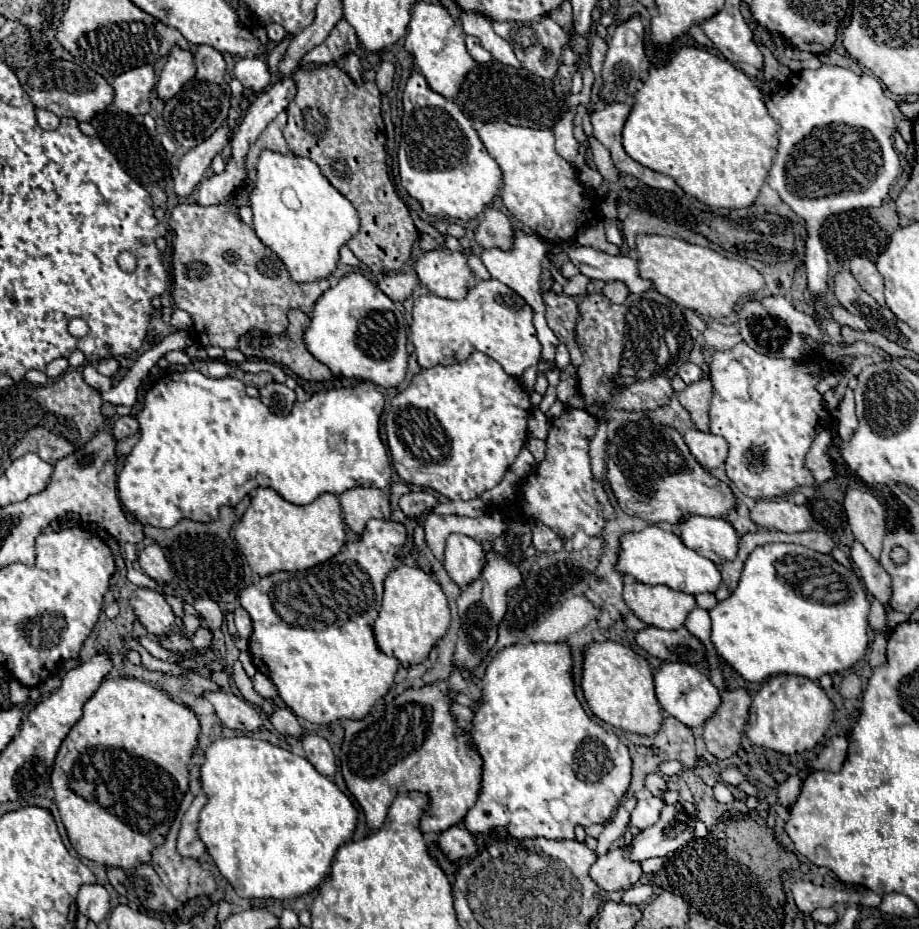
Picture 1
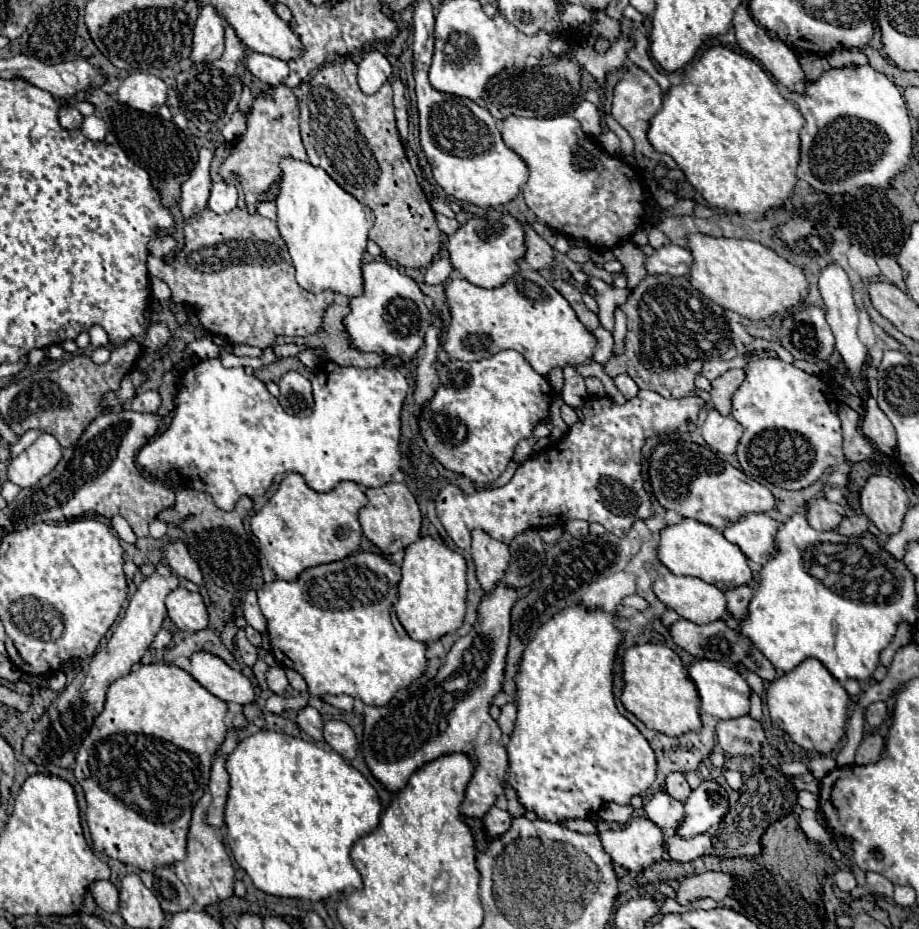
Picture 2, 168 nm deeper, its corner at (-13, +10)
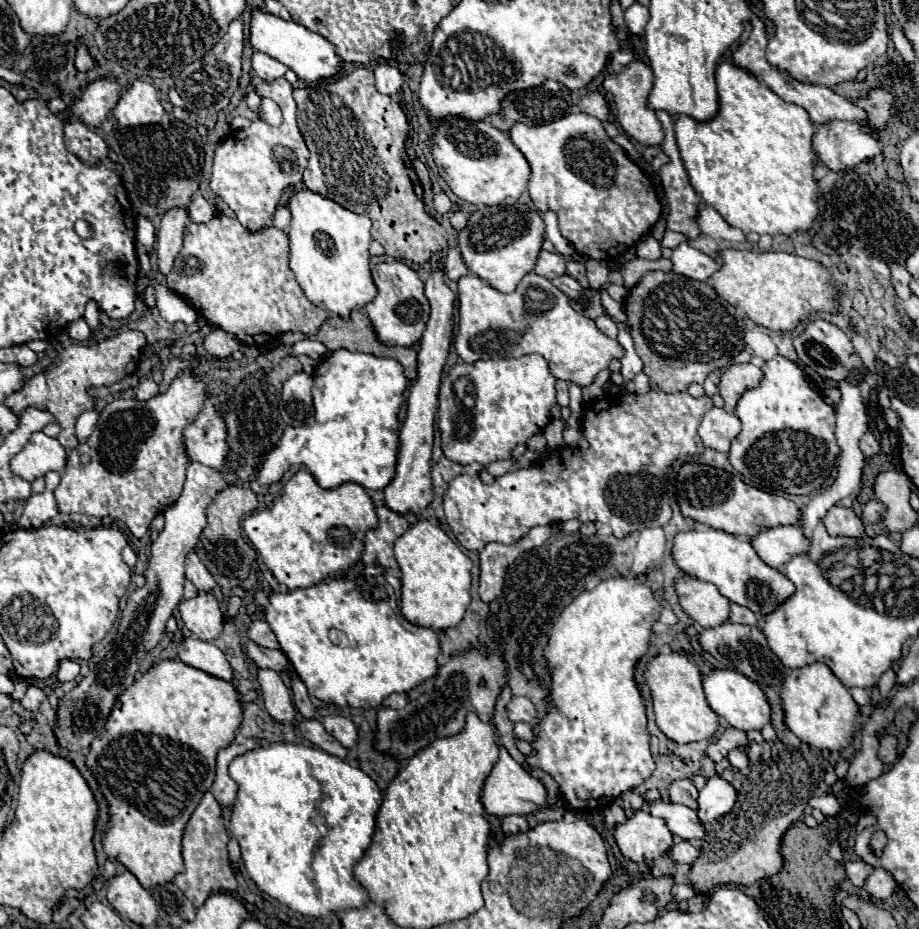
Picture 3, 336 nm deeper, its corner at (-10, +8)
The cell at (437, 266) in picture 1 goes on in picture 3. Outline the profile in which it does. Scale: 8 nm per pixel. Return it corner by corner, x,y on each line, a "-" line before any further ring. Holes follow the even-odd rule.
525,204
515,206
485,206
473,212
467,226
459,232
459,252
469,272
487,280
499,292
513,292
517,282
533,270
541,242
545,236
545,224
541,214

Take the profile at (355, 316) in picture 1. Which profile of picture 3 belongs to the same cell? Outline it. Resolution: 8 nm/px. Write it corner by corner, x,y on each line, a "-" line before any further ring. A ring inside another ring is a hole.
381,262
371,270
373,282
377,286
377,296
365,306
377,340
385,346
415,346
421,340
429,318
429,302
423,294
423,282
415,270
403,262

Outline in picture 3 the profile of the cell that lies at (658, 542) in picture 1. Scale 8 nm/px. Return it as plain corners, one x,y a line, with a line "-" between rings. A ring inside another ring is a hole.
699,528
699,530
689,530
689,532
679,532
673,538
671,556
673,556
673,562
685,574
715,584
725,598
729,598
735,604
751,608
755,614
759,614
759,618
769,614
795,590
795,586
781,572
767,566
755,554
747,538
739,538
723,530

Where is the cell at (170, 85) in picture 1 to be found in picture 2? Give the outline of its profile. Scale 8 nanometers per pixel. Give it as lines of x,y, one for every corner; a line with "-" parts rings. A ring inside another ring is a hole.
210,4
202,6
194,28
194,50
192,50
194,62
210,62
222,56
224,28
226,20
218,14
218,10

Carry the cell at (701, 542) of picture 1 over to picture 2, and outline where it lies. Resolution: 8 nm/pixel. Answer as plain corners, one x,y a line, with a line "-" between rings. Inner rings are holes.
748,514
724,530
724,536
738,544
742,552
758,564
766,564
776,556
778,522
770,514

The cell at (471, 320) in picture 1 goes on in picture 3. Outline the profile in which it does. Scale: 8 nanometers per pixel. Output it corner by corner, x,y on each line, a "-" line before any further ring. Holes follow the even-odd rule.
535,272
523,276
511,294
497,292
473,274
463,276
457,282
457,290
459,330
453,346
457,356
467,364
489,358
497,360
523,354
541,354
549,362
555,378
587,386
593,382
597,372
607,368
613,358
623,354
617,340
607,338
601,330
597,330
593,320
575,312
567,296
563,296
563,292
559,292
547,278

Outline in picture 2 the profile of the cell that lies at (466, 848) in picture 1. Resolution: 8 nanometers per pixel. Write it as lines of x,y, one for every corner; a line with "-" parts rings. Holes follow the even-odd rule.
494,806
490,810
490,814
484,816
484,826
486,826
490,836
500,836
500,834
504,834
510,828
512,820
514,818
512,818
512,814
508,810
502,810
500,806

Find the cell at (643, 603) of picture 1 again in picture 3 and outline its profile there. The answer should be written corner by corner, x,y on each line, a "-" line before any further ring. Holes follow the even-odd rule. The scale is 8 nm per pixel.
681,576
675,580
673,588
685,614
703,628
719,626
729,618
731,602
717,590
715,584
691,576

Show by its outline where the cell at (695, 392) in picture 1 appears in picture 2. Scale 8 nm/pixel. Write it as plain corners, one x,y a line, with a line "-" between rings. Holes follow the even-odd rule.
732,368
732,370
724,372
720,378
716,378
712,382
710,396
712,396
714,408
722,416
730,414
730,410
732,410
732,396
738,390
738,386
744,382
744,378
746,378
746,372
742,368

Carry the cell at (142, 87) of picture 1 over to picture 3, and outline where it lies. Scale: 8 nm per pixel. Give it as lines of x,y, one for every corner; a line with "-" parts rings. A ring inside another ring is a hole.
135,80
127,90
123,90
113,108
113,116
121,126
155,124
163,114
165,110
157,98
155,86
143,80

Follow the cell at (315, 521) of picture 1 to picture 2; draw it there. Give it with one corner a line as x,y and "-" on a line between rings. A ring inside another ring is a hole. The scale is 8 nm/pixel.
292,472
284,476
268,504
250,518
250,530
260,540
262,554
276,576
294,582
306,568
342,560
360,548
358,510
366,504
368,498
356,482
340,482
330,492
320,494
300,474

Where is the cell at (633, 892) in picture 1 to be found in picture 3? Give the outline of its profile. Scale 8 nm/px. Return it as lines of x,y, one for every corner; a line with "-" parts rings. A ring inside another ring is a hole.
675,884
671,888
671,896
673,896
675,902
681,902
681,900
689,900
691,896
695,896
695,892
691,890
689,884

